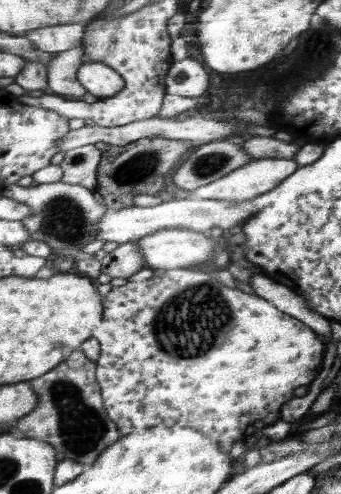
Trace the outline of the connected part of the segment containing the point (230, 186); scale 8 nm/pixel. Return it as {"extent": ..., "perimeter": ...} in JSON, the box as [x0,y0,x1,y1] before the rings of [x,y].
{"extent":[190,158,300,203],"perimeter":[[[293,158],[252,159],[244,164],[244,166],[229,172],[226,176],[220,177],[210,184],[198,187],[192,192],[190,198],[229,200],[235,203],[250,200],[272,190],[277,184],[280,184],[285,178],[288,178],[293,172],[296,172],[298,167],[300,166],[296,164]]]}

